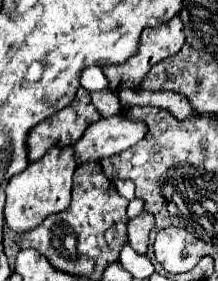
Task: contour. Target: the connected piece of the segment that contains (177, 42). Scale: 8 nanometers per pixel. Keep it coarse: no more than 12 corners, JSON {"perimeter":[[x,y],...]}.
{"perimeter":[[179,16],[145,28],[137,54],[103,68],[111,90],[139,88],[157,62],[177,54],[185,36]]}

